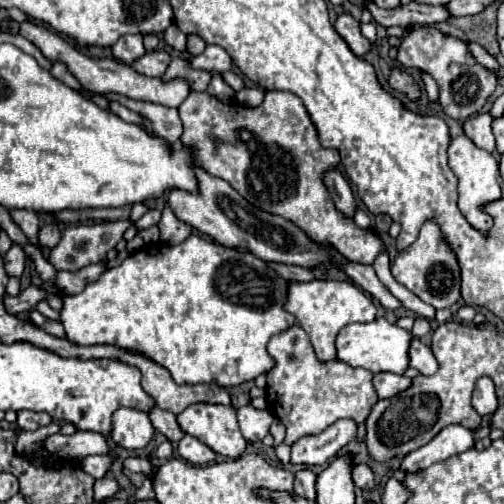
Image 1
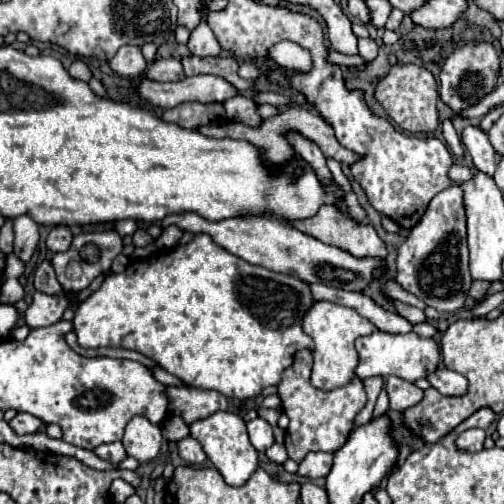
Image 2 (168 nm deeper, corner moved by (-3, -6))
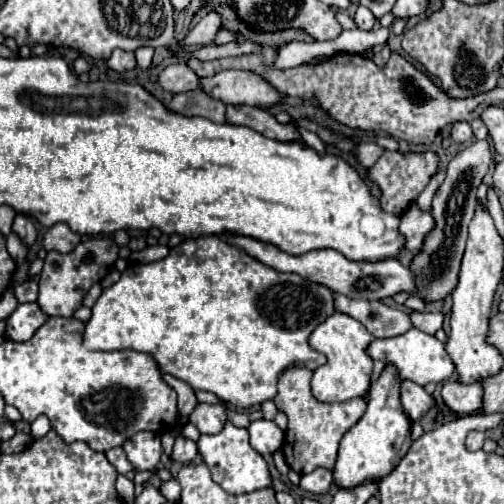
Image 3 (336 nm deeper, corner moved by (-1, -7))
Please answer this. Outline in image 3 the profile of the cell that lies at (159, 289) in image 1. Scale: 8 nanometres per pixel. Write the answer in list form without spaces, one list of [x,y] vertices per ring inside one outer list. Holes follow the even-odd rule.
[[[201,235],[181,241],[161,261],[129,265],[117,283],[103,289],[91,309],[91,319],[85,323],[83,347],[91,351],[133,349],[149,353],[163,373],[171,373],[189,387],[211,391],[233,407],[253,407],[275,397],[277,379],[289,365],[301,363],[315,369],[325,363],[325,357],[311,349],[307,339],[331,313],[335,313],[331,289],[293,273],[279,273],[217,235]]]

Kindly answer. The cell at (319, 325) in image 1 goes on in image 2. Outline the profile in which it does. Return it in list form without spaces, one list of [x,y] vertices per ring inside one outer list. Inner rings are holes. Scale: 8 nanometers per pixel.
[[[315,302],[303,320],[303,330],[315,342],[315,352],[313,352],[315,364],[313,364],[311,384],[319,390],[335,390],[349,384],[357,376],[355,368],[359,356],[355,350],[355,340],[359,336],[369,336],[375,330],[375,326],[367,318],[359,316],[357,310],[353,308],[333,302]]]

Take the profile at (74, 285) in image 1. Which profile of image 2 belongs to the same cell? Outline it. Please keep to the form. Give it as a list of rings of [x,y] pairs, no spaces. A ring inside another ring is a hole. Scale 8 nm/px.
[[[35,292],[33,302],[23,314],[23,320],[31,330],[41,326],[51,326],[61,320],[67,306],[69,306],[69,300],[65,296],[47,296],[47,294]]]

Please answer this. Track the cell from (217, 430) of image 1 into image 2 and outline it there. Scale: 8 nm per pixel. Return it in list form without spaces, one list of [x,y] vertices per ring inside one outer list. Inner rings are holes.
[[[215,412],[213,416],[209,416],[205,420],[193,422],[189,428],[191,428],[191,436],[195,440],[199,440],[207,458],[221,472],[223,480],[229,486],[243,486],[251,478],[251,474],[259,468],[257,450],[249,442],[245,420],[241,416],[237,416],[233,412]]]

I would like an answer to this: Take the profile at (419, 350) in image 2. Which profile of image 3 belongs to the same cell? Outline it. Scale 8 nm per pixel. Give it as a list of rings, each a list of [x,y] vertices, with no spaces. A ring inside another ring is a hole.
[[[411,327],[407,333],[397,335],[397,337],[389,337],[389,339],[373,339],[367,347],[367,355],[371,359],[381,359],[385,363],[391,363],[397,367],[399,377],[401,379],[409,379],[417,385],[427,385],[427,383],[441,383],[447,381],[453,371],[455,365],[451,361],[451,357],[445,351],[445,345],[441,341],[437,341],[433,335],[423,333],[415,327]]]

